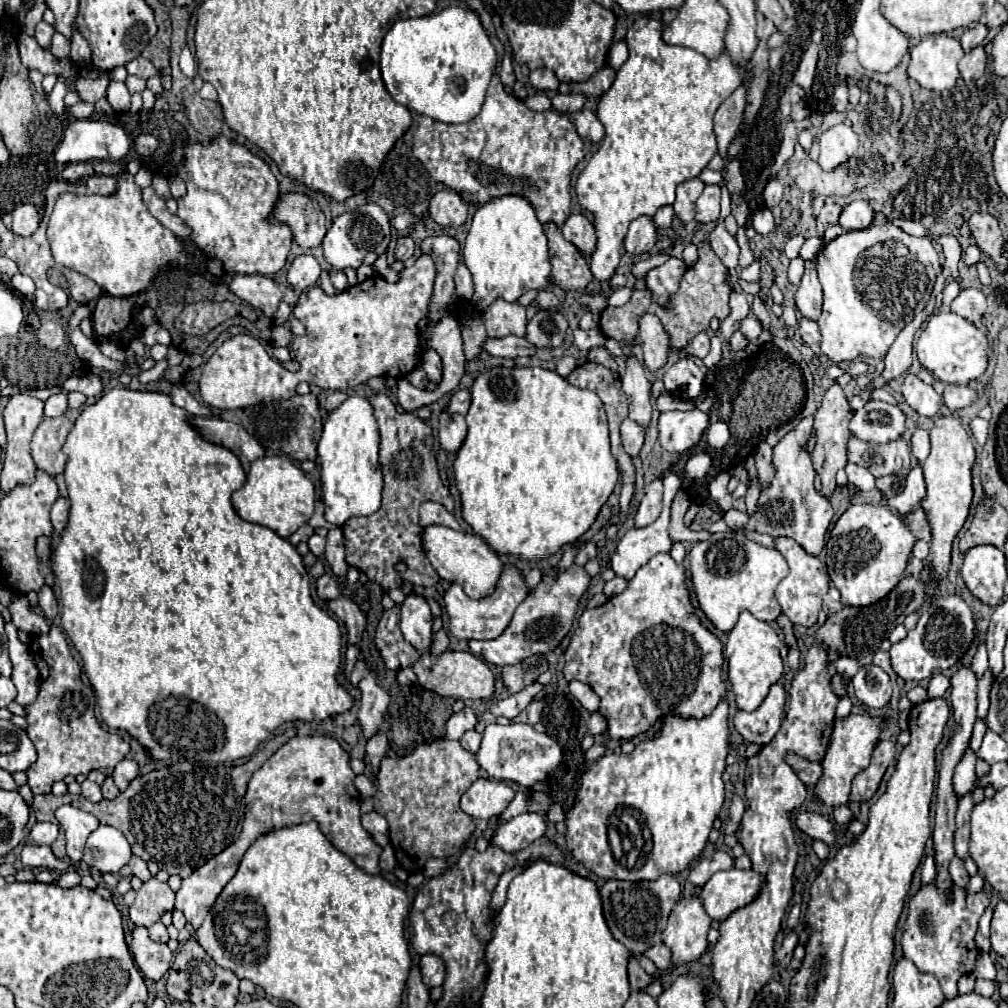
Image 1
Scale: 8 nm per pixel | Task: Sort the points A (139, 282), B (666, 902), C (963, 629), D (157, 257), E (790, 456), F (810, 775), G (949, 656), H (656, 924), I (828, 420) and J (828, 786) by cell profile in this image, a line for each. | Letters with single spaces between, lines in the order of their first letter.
A D
B H
C G
E
F
I
J

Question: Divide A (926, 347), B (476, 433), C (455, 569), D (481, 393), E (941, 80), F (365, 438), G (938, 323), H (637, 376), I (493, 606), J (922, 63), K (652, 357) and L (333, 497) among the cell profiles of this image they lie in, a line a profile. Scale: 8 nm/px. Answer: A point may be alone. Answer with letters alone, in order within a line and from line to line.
A G
B D
C
E J
F L
H
I
K

